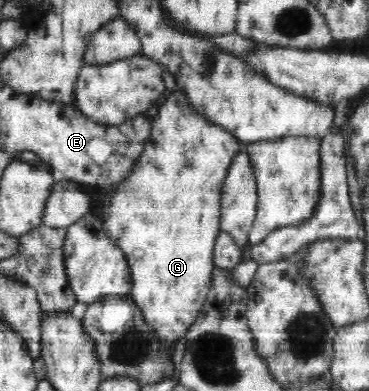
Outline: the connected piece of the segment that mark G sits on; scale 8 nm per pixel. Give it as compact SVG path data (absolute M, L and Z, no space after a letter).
M178 89L167 94L154 112L150 137L146 139L142 155L138 157L132 173L116 185L113 193L95 193L94 204L99 204L99 207L94 210L100 211L107 235L126 255L132 274L132 301L155 330L156 338L164 342L164 352L172 354L174 342L197 321L210 291L212 273L216 268L213 250L222 231L222 185L232 160L244 145L233 133L206 120L192 108L184 92Z

